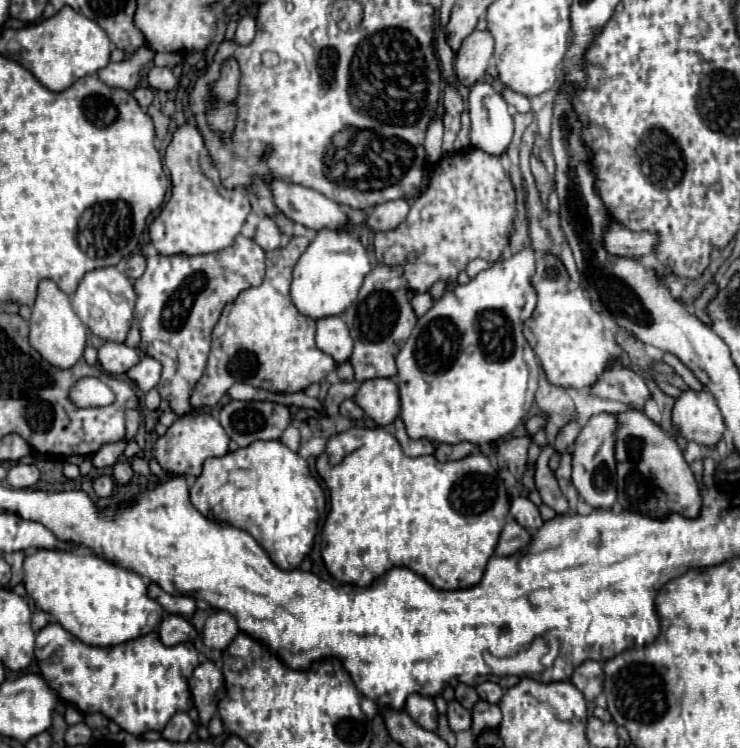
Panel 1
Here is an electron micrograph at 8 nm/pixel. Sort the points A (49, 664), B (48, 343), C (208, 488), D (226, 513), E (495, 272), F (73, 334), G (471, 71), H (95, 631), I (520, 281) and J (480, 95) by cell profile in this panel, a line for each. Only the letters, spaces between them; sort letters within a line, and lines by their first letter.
A
B F
C D
E I
G
H
J

